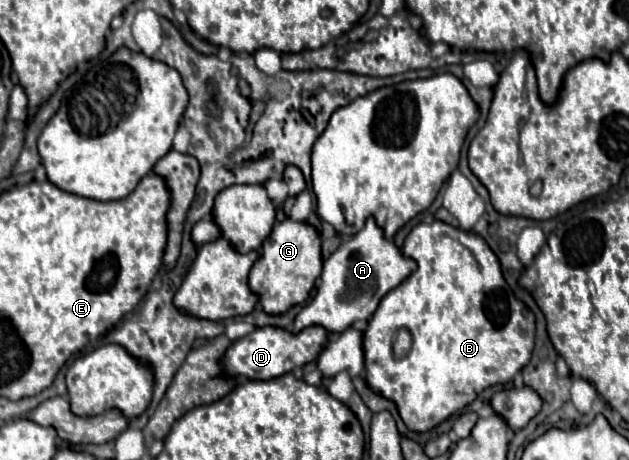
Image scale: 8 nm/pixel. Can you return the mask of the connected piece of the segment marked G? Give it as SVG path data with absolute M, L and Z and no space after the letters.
M286 218L276 224L272 234L264 240L260 258L250 270L248 284L258 296L258 304L266 314L278 316L288 312L292 306L306 302L318 276L322 274L322 250L318 232L306 222L294 222Z

